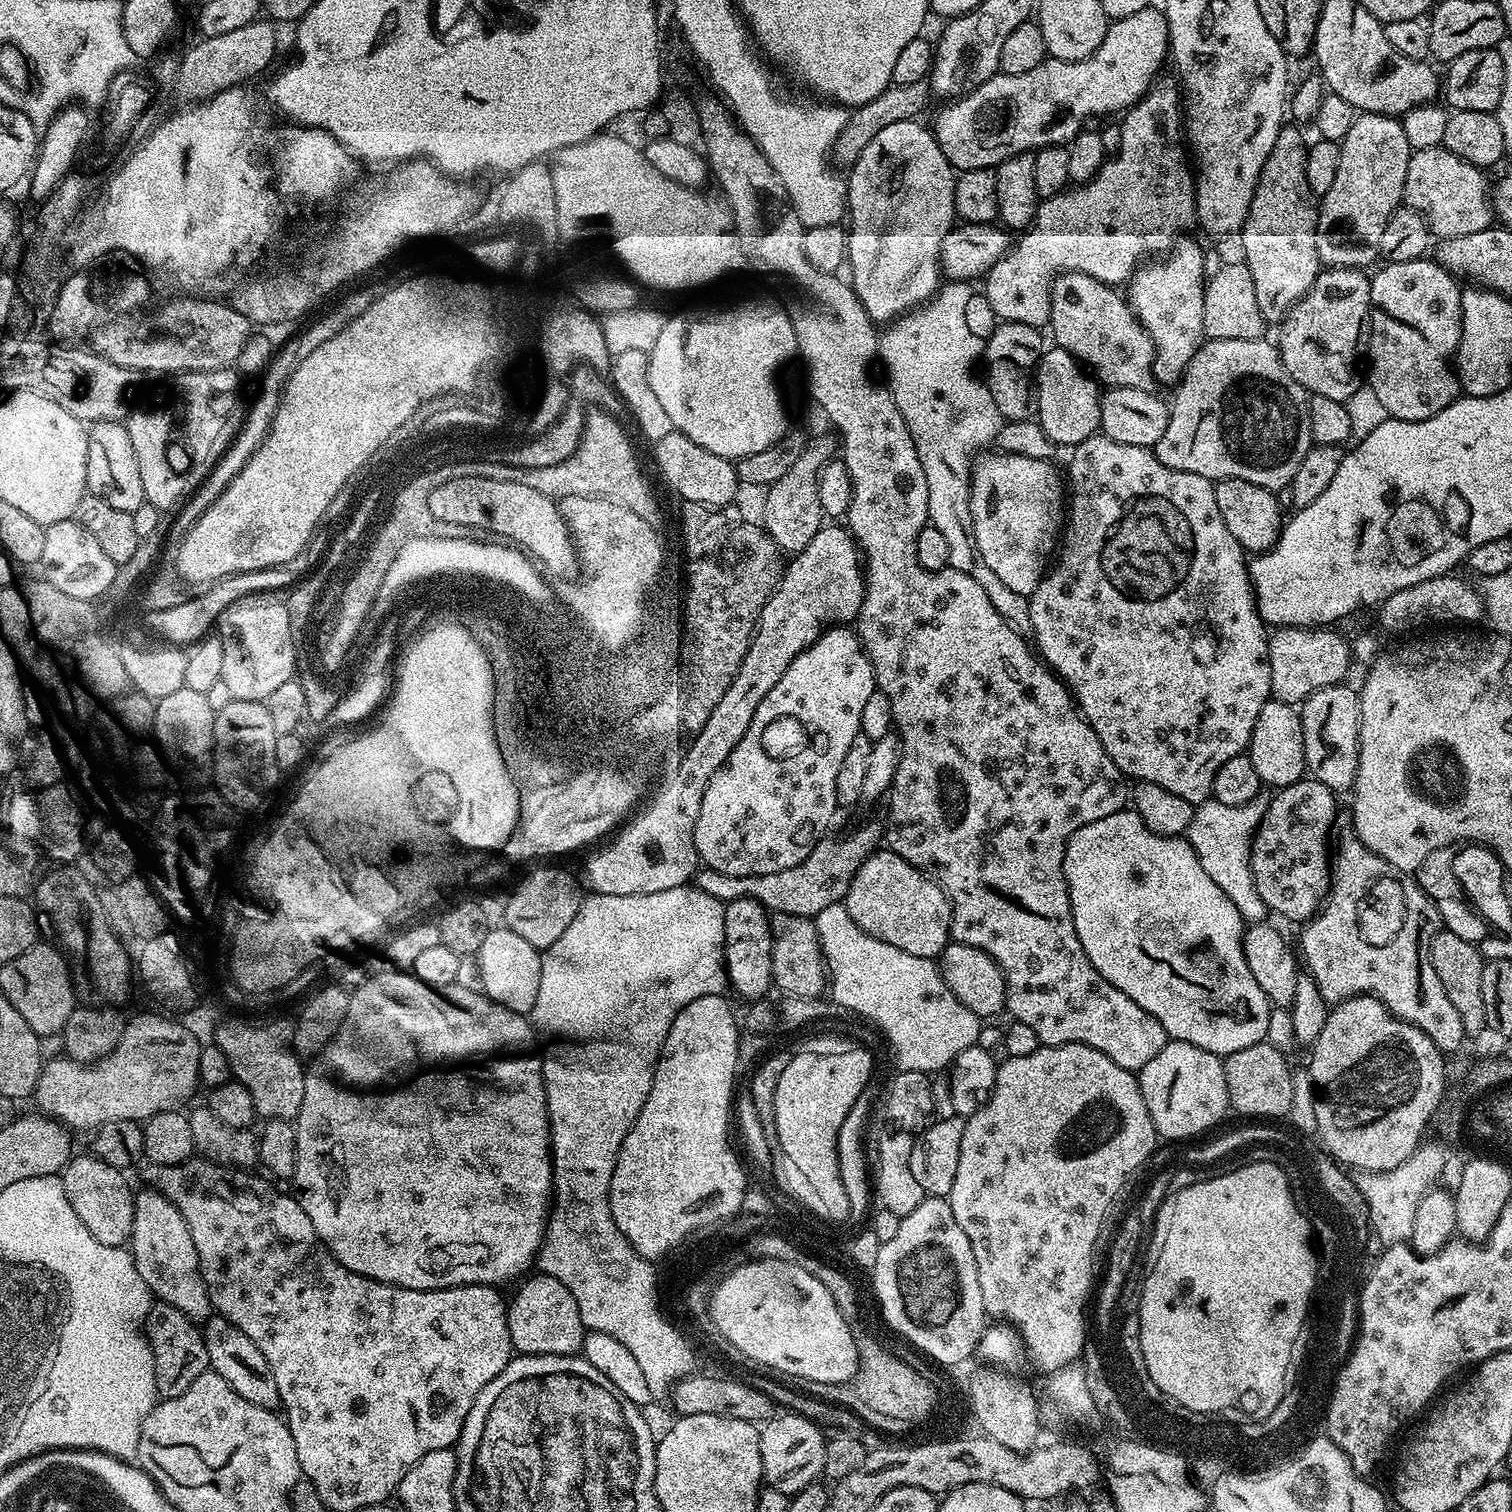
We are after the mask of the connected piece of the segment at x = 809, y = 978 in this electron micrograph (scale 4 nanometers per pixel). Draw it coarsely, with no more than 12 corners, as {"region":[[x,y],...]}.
{"region":[[775,913],[772,982],[785,997],[826,992],[815,919]]}

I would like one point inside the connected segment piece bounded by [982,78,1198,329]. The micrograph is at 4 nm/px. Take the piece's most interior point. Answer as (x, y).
(1137, 206)

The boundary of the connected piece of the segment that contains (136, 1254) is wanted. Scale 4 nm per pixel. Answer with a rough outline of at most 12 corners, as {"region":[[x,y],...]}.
{"region":[[134,1196],[134,1266],[197,1326],[214,1309],[190,1226],[170,1198]]}

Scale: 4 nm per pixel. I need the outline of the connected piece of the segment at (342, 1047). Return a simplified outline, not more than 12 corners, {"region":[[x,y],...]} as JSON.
{"region":[[369,975],[304,1073],[295,1195],[410,1290],[533,1267],[525,1013]]}

